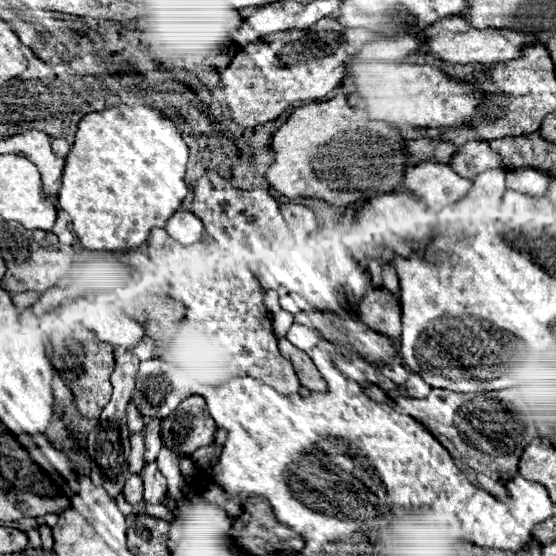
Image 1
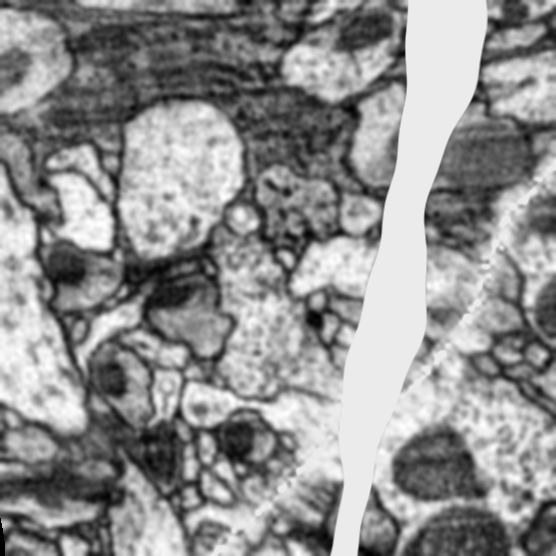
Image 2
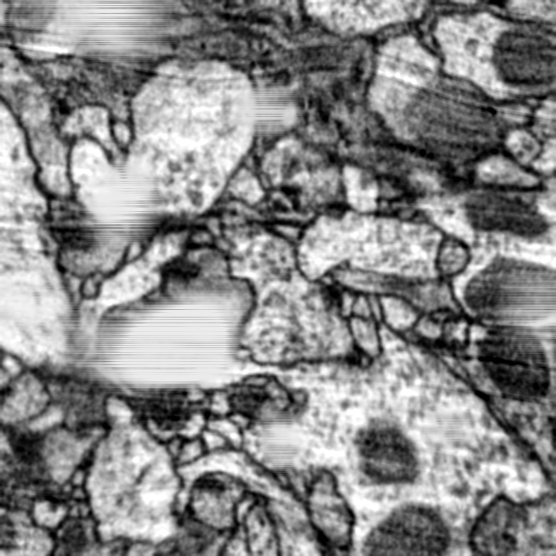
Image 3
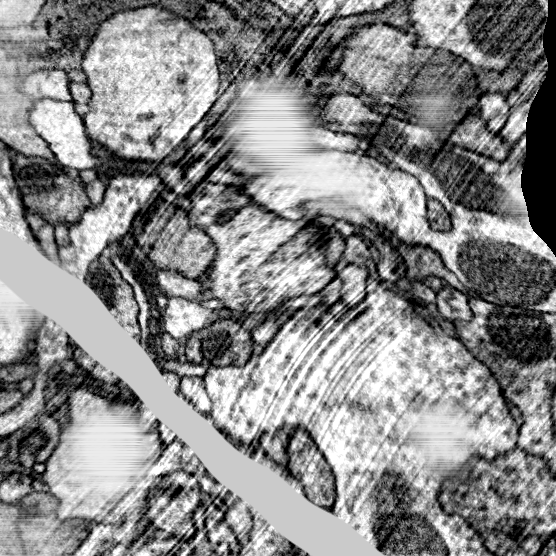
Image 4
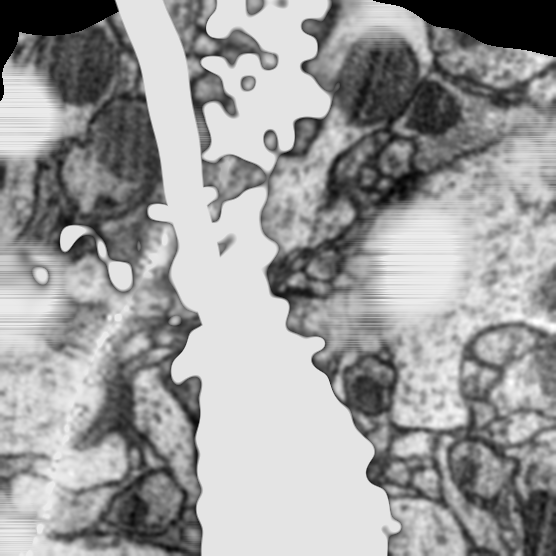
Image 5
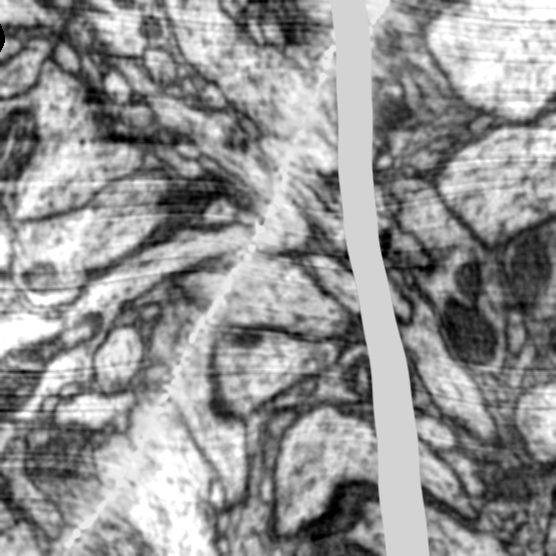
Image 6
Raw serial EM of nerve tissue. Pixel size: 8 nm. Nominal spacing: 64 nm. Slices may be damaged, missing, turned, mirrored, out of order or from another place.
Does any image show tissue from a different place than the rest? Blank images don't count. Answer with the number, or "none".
6

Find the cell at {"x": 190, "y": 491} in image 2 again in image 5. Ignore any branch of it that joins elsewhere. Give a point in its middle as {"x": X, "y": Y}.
{"x": 423, "y": 481}

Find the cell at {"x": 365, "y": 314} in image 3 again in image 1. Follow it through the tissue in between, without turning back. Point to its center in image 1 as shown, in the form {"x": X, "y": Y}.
{"x": 302, "y": 339}

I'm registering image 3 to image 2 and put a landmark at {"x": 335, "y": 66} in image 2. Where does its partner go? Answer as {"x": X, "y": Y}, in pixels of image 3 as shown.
{"x": 345, "y": 10}

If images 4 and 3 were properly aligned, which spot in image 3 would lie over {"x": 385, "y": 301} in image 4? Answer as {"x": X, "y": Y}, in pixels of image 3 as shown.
{"x": 398, "y": 350}

